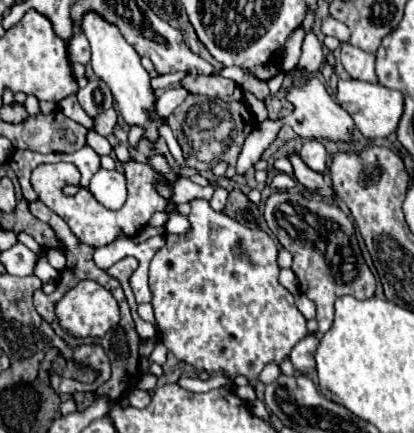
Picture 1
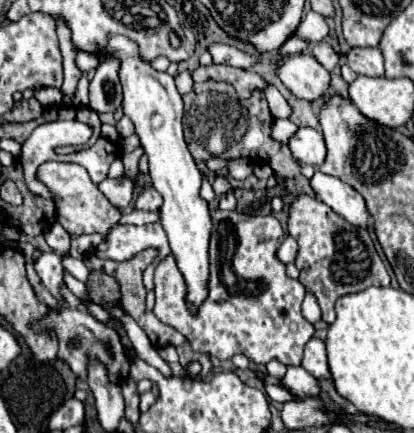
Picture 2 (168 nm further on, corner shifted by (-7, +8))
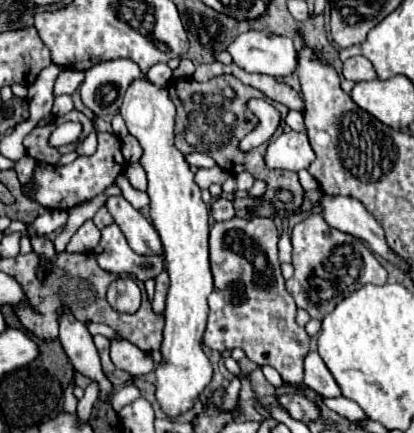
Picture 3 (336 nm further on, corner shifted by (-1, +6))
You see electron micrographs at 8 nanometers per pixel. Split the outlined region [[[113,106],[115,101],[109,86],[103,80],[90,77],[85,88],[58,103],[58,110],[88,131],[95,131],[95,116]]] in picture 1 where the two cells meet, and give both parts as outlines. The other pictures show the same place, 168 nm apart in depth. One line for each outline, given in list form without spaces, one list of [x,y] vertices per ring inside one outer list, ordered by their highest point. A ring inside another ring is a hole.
[[[90,77],[85,88],[81,88],[76,94],[81,108],[91,117],[101,114],[115,106],[114,96],[109,86],[95,77]]]
[[[71,95],[68,99],[63,99],[58,103],[58,110],[63,113],[63,115],[81,124],[88,131],[95,131],[95,117],[91,117],[79,104],[76,95]]]

